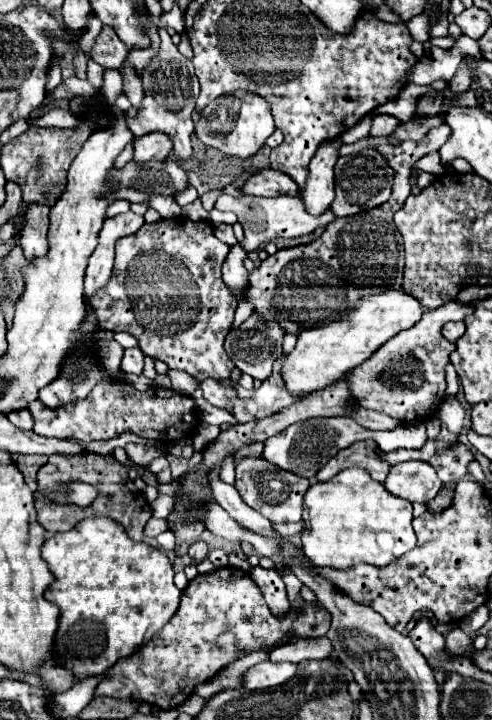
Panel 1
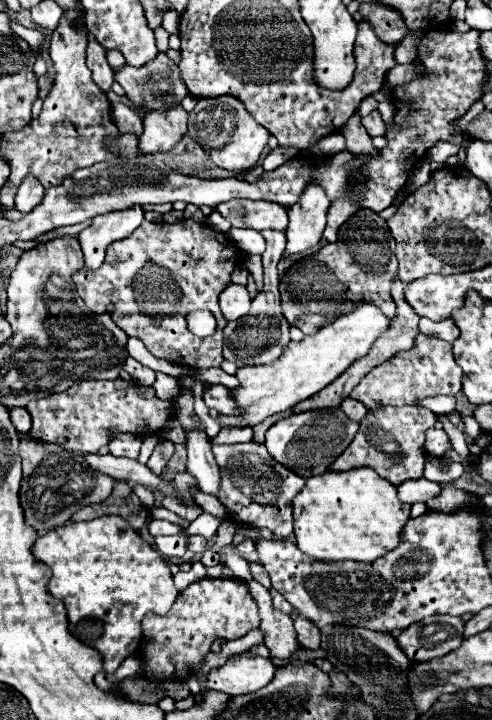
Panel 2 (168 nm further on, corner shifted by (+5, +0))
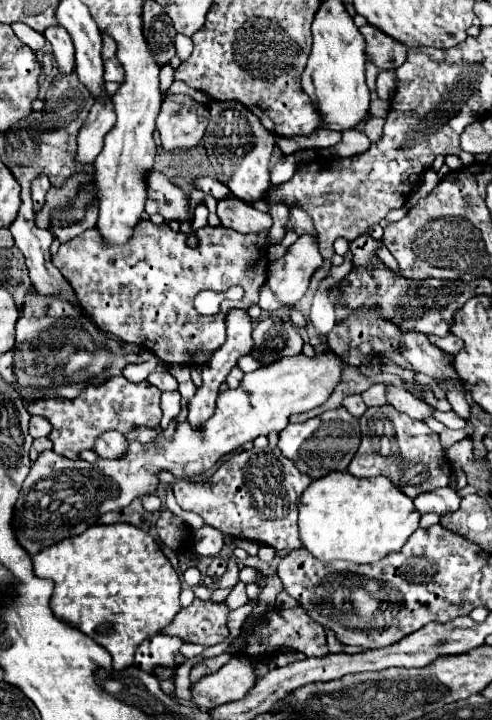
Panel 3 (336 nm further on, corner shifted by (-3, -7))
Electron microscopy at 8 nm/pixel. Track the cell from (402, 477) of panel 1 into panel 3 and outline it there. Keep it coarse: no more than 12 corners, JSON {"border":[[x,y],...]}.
{"border":[[454,489],[418,495],[414,507],[420,513],[456,511],[462,497]]}

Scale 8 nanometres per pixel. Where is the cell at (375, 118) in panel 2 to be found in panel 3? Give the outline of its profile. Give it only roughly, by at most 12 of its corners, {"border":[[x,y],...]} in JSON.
{"border":[[370,117],[364,133],[372,143],[382,137],[386,119]]}

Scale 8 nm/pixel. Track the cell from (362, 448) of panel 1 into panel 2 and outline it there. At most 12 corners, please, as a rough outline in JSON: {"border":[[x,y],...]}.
{"border":[[416,406],[368,410],[330,470],[368,466],[394,486],[424,476]]}

